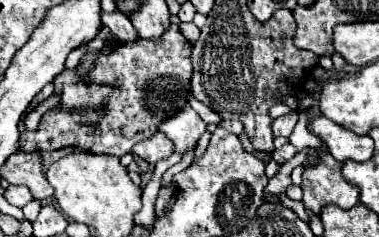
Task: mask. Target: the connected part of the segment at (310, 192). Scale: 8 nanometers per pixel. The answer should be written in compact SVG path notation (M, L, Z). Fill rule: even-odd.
M325 146L313 148L317 154L317 162L311 162L303 170L303 204L313 214L319 214L323 206L337 204L343 210L353 208L359 202L359 196L347 182L343 182L343 176L339 176L339 166L331 152Z

